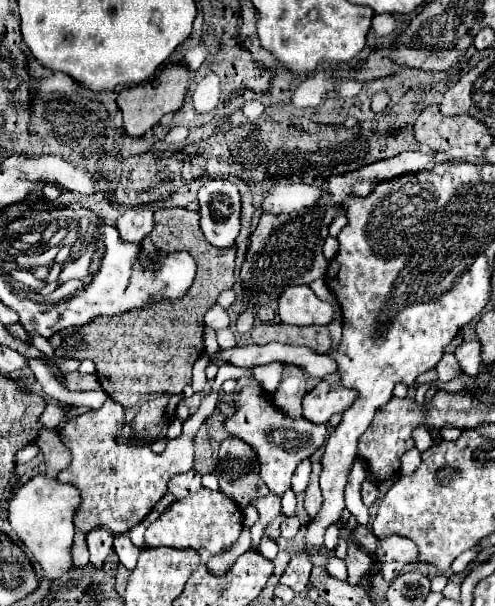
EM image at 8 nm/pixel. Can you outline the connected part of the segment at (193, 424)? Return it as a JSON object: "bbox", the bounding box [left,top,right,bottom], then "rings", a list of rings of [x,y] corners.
{"bbox":[57,394,217,534],"rings":[[[205,394],[197,414],[183,422],[183,432],[179,438],[167,440],[163,454],[153,454],[151,448],[131,448],[115,442],[117,430],[123,422],[123,406],[111,398],[105,400],[99,410],[89,410],[71,418],[61,430],[61,442],[71,450],[73,460],[71,466],[57,476],[57,480],[75,484],[81,492],[81,506],[75,512],[75,526],[85,534],[99,526],[111,530],[113,534],[121,534],[141,522],[167,494],[167,480],[173,474],[193,468],[193,438],[205,418],[215,410],[215,406],[217,394]]]}

